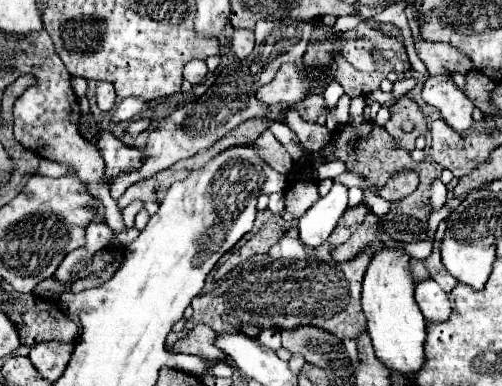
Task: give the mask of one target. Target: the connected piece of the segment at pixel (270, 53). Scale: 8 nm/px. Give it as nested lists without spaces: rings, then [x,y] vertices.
[[[292,18],[260,20],[254,28],[254,32],[256,32],[254,52],[244,60],[234,60],[230,66],[222,66],[216,82],[204,96],[174,110],[168,118],[160,120],[158,128],[152,130],[148,136],[148,144],[144,148],[148,152],[148,158],[146,158],[144,166],[140,168],[140,172],[136,170],[132,174],[122,174],[110,186],[112,198],[118,200],[128,186],[132,186],[144,178],[150,178],[160,170],[166,170],[168,166],[172,166],[174,162],[178,162],[182,158],[190,158],[196,152],[210,148],[216,140],[226,136],[238,124],[242,124],[250,118],[256,118],[256,116],[266,116],[268,106],[260,104],[256,100],[256,96],[254,96],[256,90],[260,86],[268,84],[284,62],[296,62],[298,58],[304,56],[312,28],[314,28],[314,20],[310,20],[310,22],[292,20]]]

